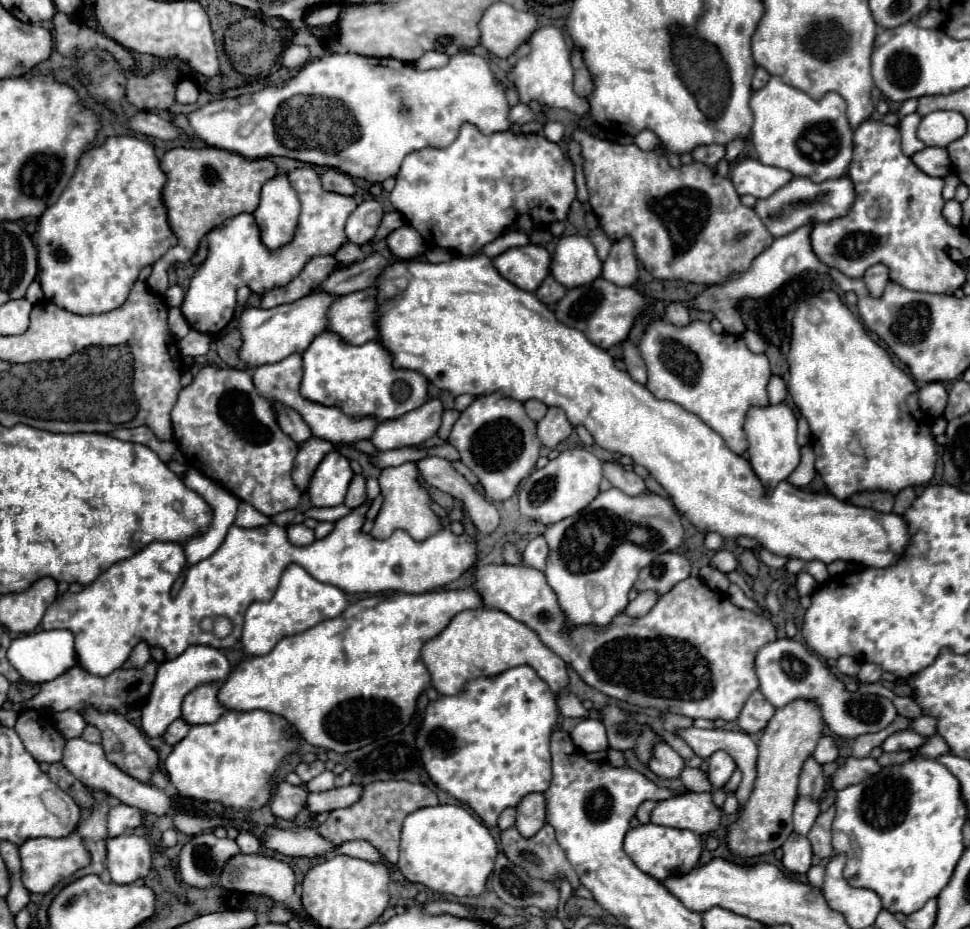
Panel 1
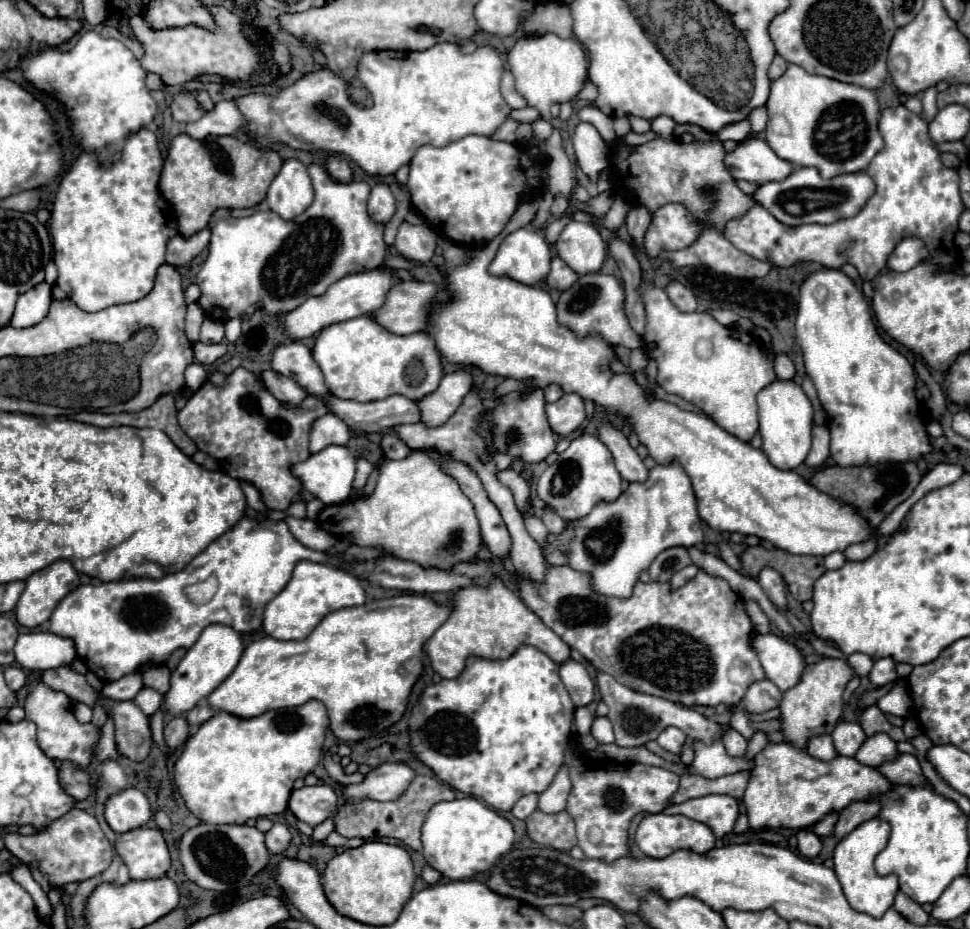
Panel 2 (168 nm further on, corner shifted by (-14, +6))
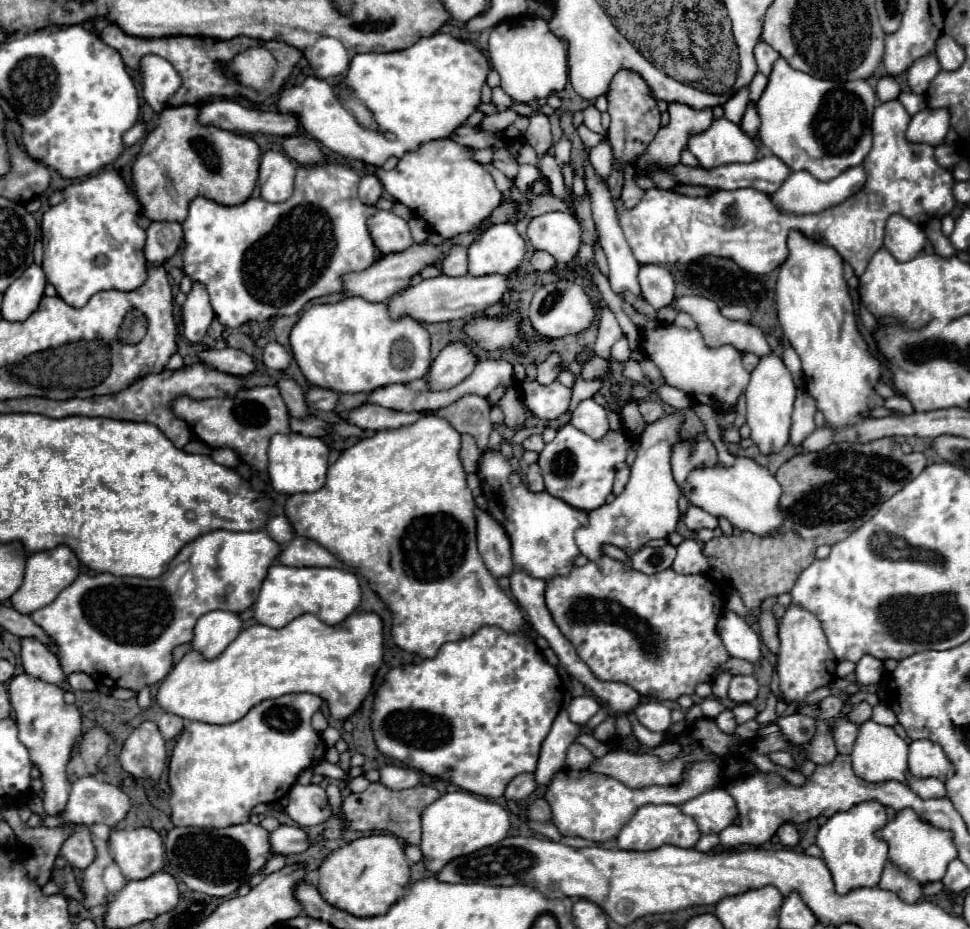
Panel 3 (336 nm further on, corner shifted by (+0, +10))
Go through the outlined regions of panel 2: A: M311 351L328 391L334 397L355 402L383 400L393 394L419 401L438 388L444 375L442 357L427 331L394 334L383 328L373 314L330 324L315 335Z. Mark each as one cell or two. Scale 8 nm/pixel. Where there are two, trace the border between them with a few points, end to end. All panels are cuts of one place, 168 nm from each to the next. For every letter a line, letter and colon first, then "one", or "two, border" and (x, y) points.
A: one

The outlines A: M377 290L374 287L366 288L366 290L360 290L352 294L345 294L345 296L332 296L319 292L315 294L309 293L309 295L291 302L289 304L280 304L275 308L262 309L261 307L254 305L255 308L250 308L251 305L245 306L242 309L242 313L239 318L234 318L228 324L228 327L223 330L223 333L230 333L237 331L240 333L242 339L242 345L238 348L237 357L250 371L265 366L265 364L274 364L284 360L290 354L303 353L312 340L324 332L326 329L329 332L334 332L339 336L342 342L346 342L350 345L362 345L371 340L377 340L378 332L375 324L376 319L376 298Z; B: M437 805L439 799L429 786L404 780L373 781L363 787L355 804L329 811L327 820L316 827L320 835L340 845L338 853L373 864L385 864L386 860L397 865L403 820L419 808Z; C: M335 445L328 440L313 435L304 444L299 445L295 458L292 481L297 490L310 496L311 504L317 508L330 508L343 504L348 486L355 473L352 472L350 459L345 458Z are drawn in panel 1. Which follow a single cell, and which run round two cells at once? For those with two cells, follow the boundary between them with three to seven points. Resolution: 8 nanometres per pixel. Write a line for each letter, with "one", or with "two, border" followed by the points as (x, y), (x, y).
A: two, border (336, 296), (325, 312), (327, 328)
B: two, border (340, 845), (346, 841), (364, 839), (385, 859)
C: two, border (334, 449), (319, 462), (313, 471), (307, 486), (307, 492)

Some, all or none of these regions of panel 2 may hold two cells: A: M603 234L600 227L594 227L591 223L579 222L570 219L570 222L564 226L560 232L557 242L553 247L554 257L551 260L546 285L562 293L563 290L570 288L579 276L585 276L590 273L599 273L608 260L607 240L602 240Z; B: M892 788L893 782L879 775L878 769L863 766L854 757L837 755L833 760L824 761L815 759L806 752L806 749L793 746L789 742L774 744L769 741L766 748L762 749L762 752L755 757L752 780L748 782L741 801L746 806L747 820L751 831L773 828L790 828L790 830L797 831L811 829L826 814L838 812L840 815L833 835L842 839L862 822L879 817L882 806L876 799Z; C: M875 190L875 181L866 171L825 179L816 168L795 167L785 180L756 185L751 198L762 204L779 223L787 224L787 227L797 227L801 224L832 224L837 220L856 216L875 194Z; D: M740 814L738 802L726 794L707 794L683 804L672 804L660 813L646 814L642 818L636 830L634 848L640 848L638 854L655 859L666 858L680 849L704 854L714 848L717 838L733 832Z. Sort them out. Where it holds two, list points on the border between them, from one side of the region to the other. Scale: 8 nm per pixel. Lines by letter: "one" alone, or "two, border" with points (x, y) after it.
A: two, border (554, 254), (556, 253), (561, 257), (579, 275)
B: two, border (875, 800), (854, 801), (839, 813)
C: one
D: two, border (663, 811), (686, 815), (698, 822), (704, 823), (716, 838)

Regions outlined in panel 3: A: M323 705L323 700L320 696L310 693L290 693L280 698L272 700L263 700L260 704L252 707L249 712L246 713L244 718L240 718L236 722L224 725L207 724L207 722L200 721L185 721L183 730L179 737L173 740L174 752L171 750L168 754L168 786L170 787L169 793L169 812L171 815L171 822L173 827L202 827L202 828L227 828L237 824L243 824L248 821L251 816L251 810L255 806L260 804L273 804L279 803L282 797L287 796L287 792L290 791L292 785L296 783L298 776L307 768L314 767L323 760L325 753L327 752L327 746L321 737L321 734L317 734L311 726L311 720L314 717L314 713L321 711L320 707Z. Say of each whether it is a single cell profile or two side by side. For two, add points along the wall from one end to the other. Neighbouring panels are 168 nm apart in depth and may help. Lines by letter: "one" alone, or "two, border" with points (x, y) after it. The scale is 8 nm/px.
A: one

